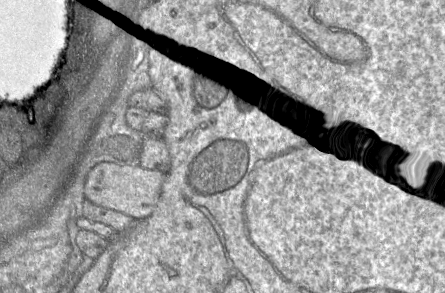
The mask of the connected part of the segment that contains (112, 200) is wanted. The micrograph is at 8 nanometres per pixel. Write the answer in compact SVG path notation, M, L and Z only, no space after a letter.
M101 162L88 173L84 185L85 198L104 208L121 212L133 220L149 217L158 203L165 174L141 166Z

